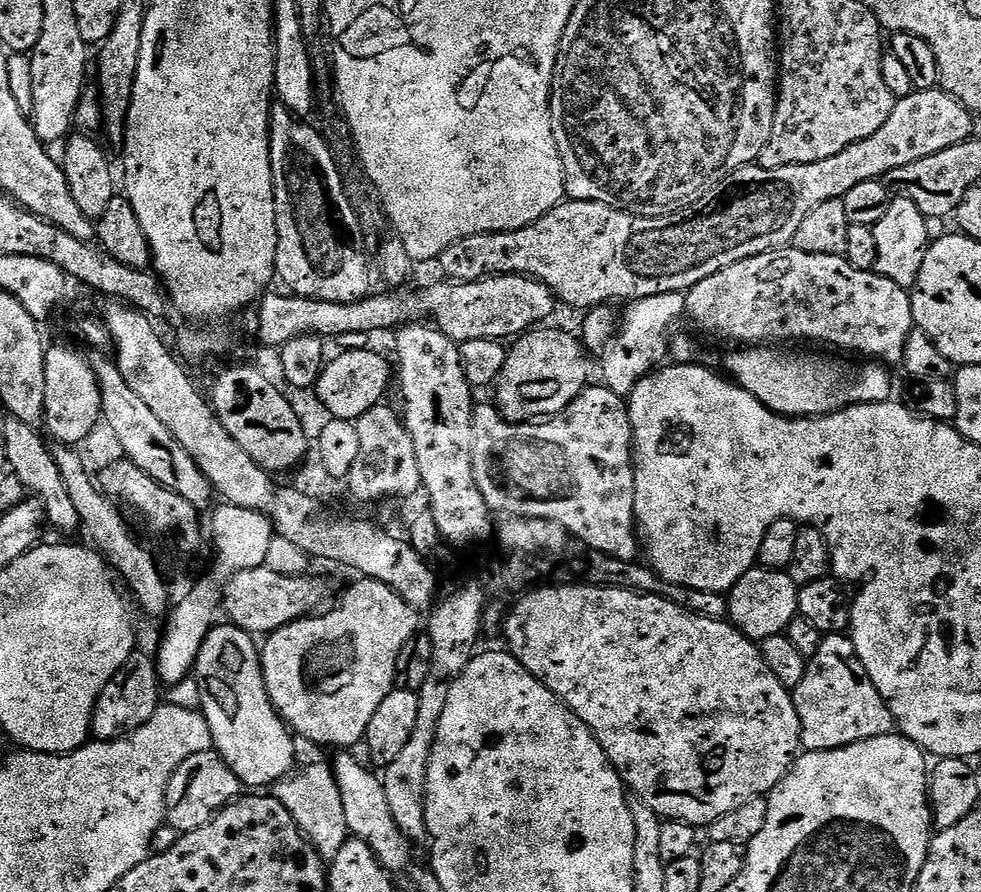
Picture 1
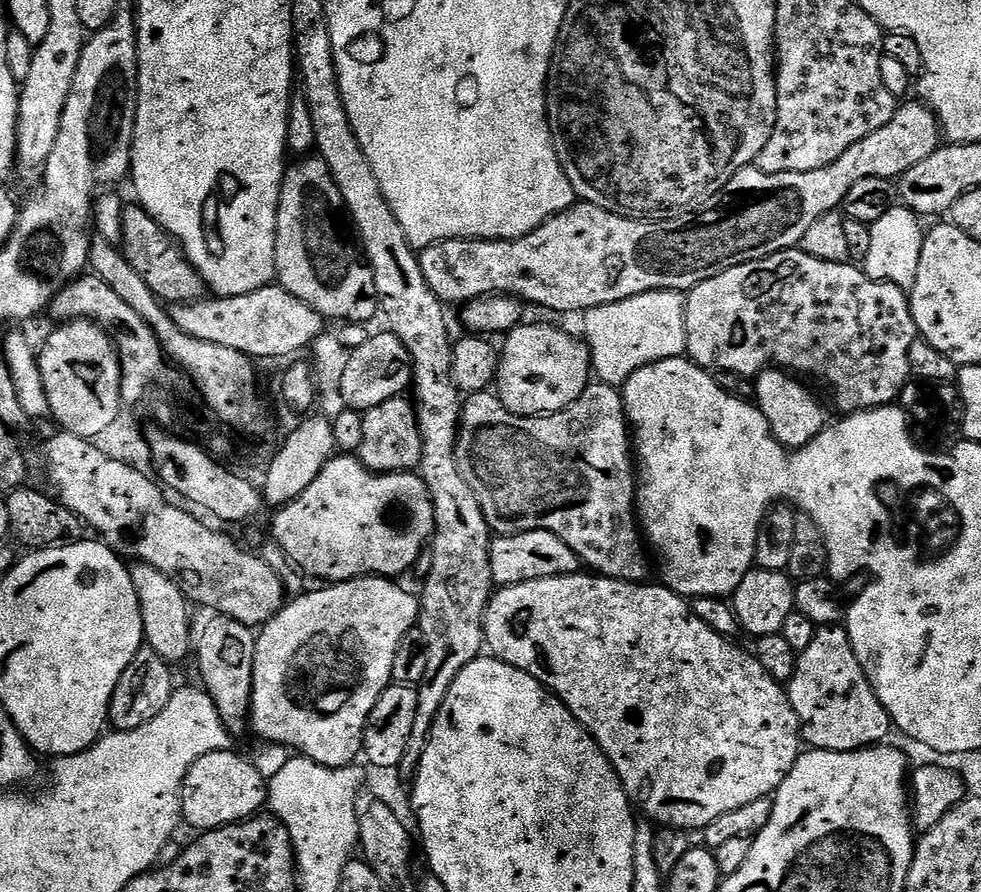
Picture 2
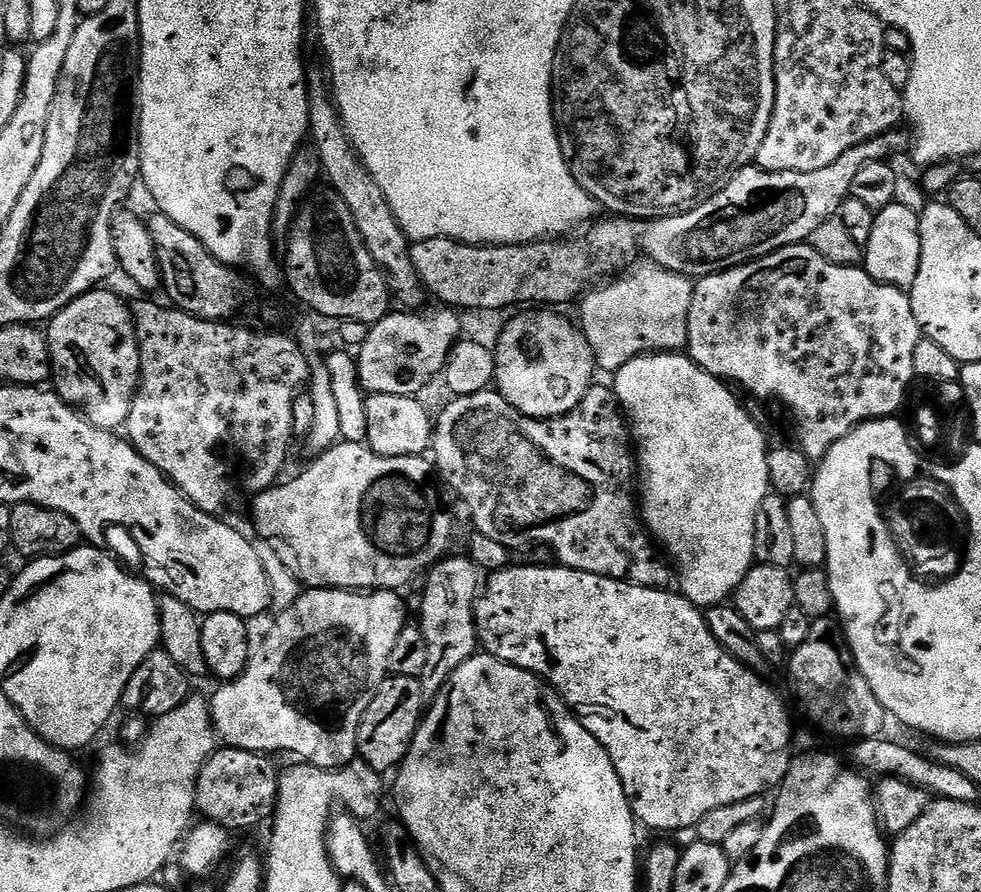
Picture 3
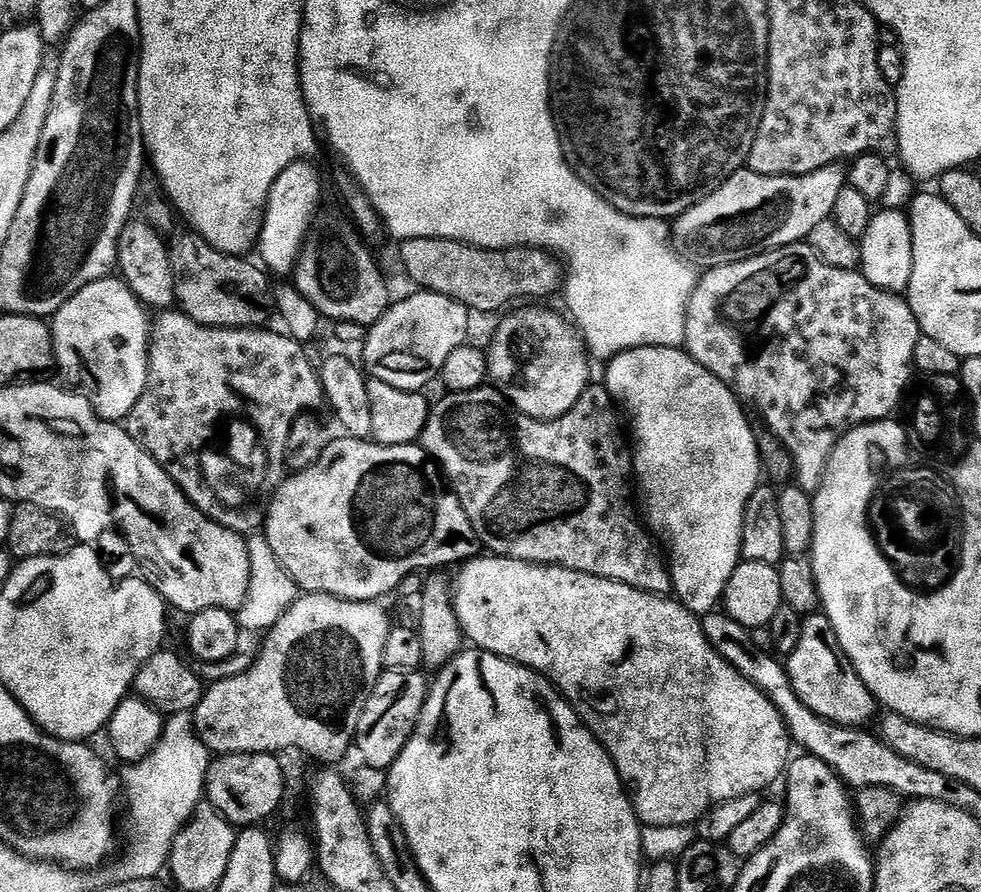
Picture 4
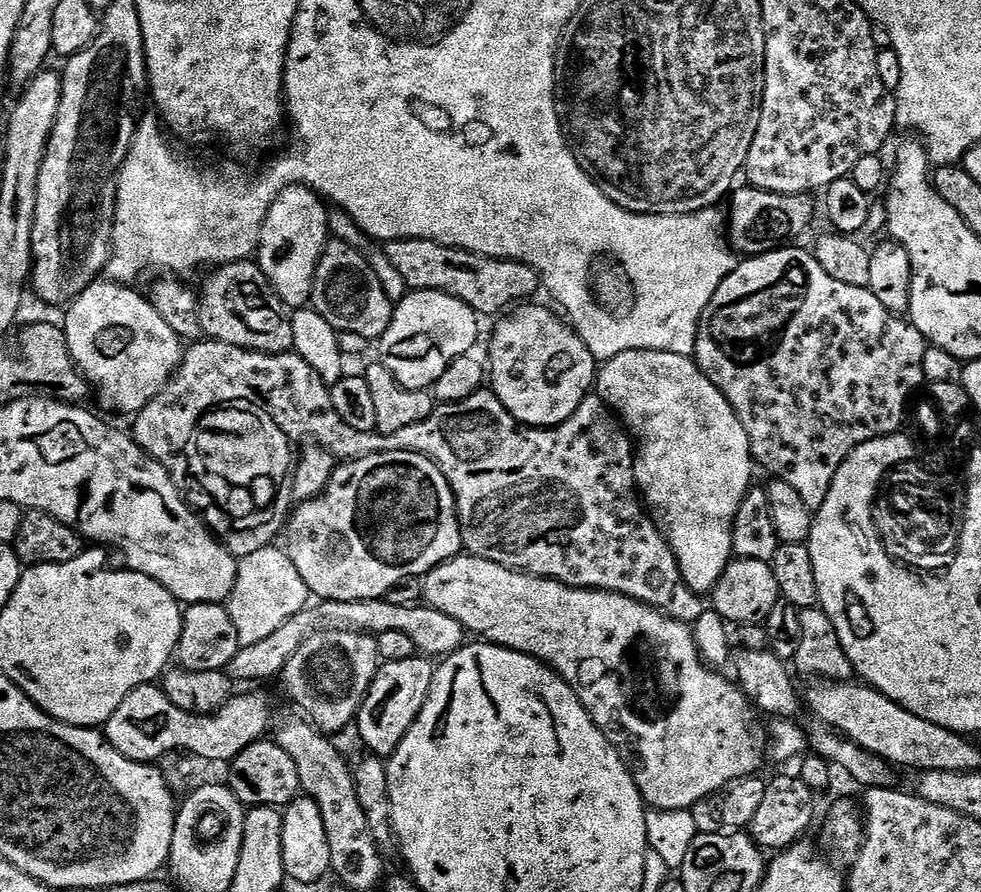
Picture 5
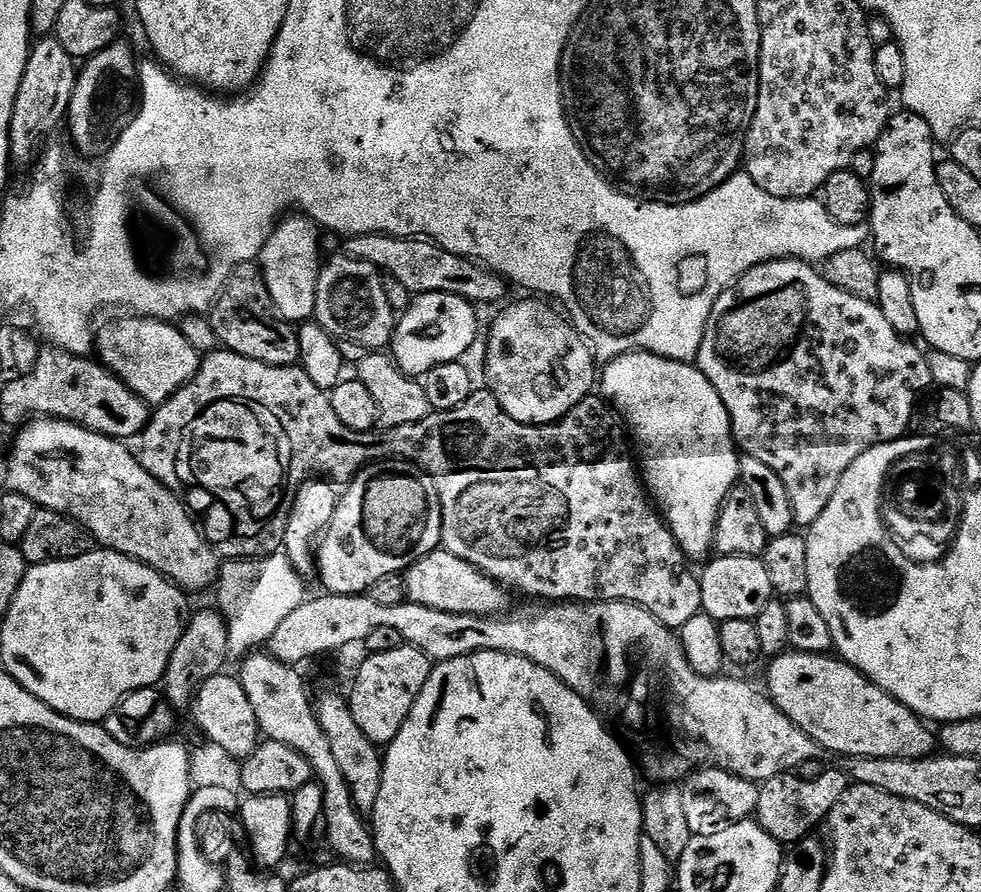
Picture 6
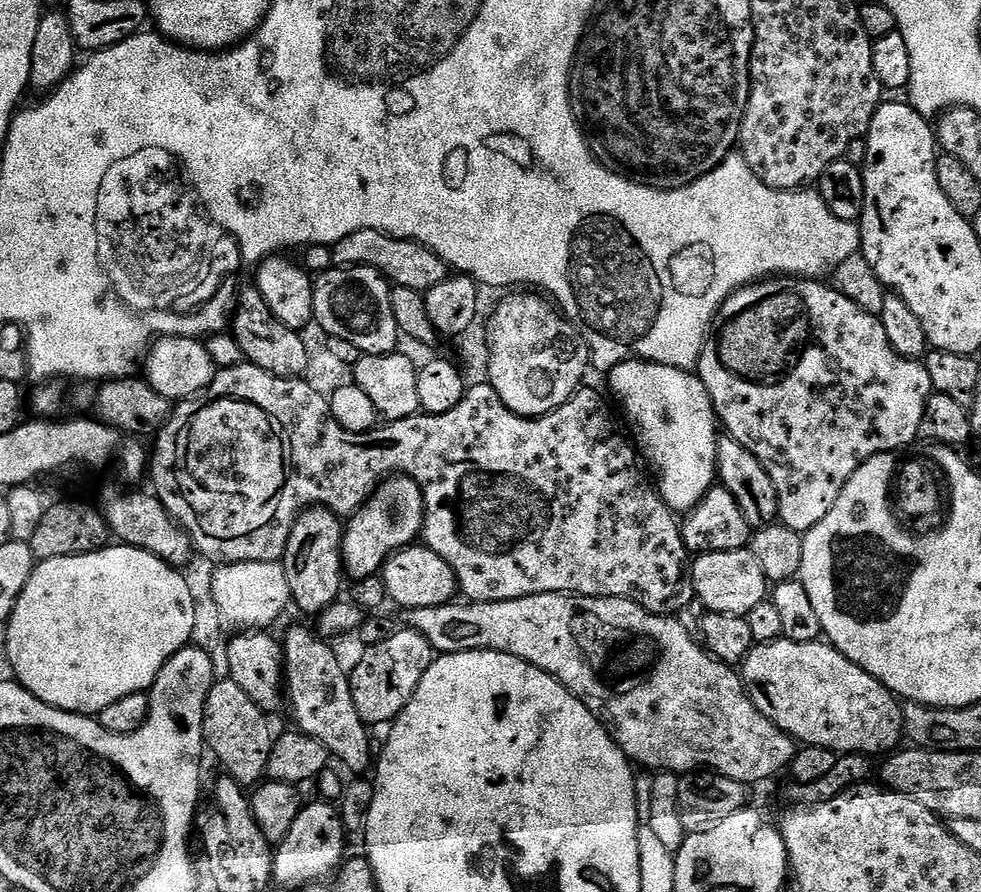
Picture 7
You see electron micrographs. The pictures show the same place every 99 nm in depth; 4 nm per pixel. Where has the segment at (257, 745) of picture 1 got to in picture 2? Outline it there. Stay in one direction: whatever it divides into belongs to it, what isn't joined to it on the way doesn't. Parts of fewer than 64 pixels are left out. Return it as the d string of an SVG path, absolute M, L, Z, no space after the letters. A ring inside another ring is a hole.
M217 615L204 628L204 633L199 633L198 646L200 642L200 676L202 687L211 700L213 700L224 717L224 725L233 734L239 734L246 728L245 717L249 715L252 707L252 679L254 678L254 650L256 649L257 633L249 625L229 620L226 616Z

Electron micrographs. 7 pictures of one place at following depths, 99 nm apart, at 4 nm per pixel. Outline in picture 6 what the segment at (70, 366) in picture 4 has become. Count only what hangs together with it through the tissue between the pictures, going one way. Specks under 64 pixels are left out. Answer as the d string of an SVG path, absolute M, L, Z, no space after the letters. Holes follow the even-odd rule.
M124 314L121 320L112 320L104 329L97 331L94 336L94 348L98 355L99 363L110 369L134 394L146 401L149 406L165 404L182 386L186 386L194 378L200 368L201 353L196 352L180 332L175 323L166 320L150 320L146 316Z

